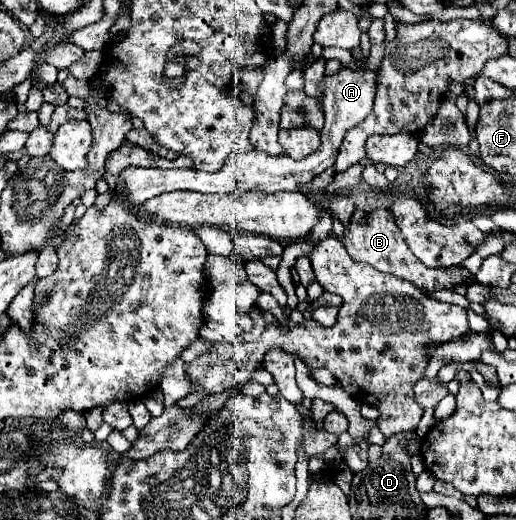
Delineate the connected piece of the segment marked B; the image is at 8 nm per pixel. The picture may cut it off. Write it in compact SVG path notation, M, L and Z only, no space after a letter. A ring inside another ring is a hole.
M374 210L370 212L368 216L368 224L366 226L360 226L360 224L350 224L346 226L346 232L342 236L342 242L350 254L352 260L356 262L366 262L370 266L374 266L378 272L384 272L384 274L390 274L390 276L398 276L402 280L408 280L408 282L414 282L418 288L426 290L426 292L436 292L436 290L454 290L456 286L460 284L470 284L474 278L472 274L462 268L462 266L452 266L452 268L428 268L426 264L422 264L414 254L412 250L408 248L408 244L404 242L396 222L394 222L394 216L390 210Z

